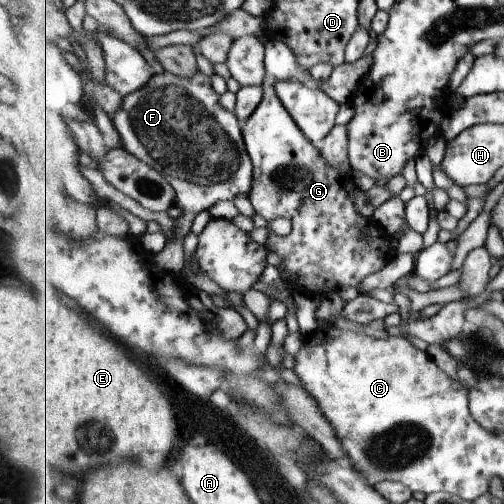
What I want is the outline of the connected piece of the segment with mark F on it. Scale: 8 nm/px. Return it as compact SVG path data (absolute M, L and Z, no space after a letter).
M164 70L150 78L143 88L124 96L123 108L111 121L124 149L165 175L176 190L177 205L182 209L175 228L177 238L183 240L191 232L191 224L199 212L209 210L219 201L233 202L237 194L246 197L251 194L255 178L254 164L245 144L243 122L234 111L229 112L221 104L221 94L217 94L207 74L199 71L195 76L185 78Z

